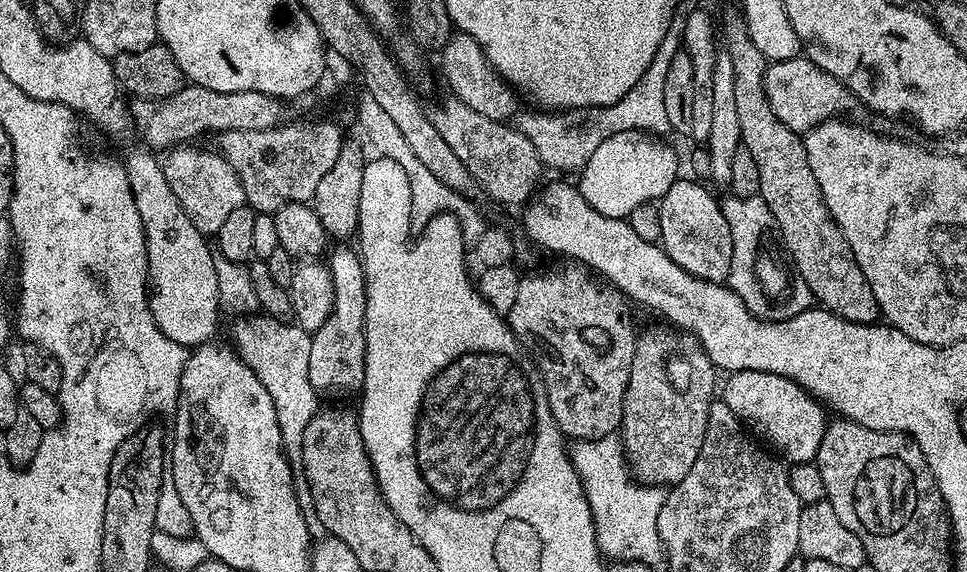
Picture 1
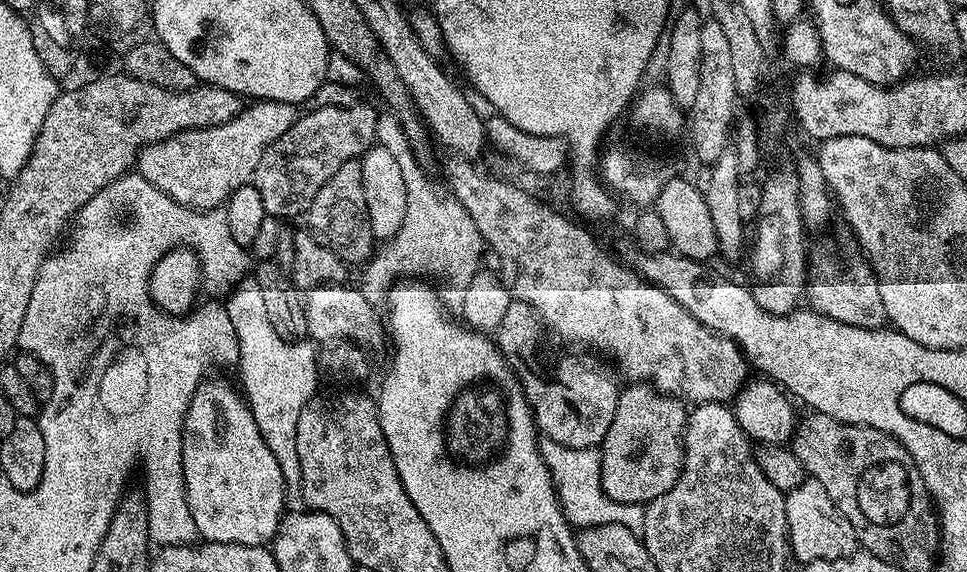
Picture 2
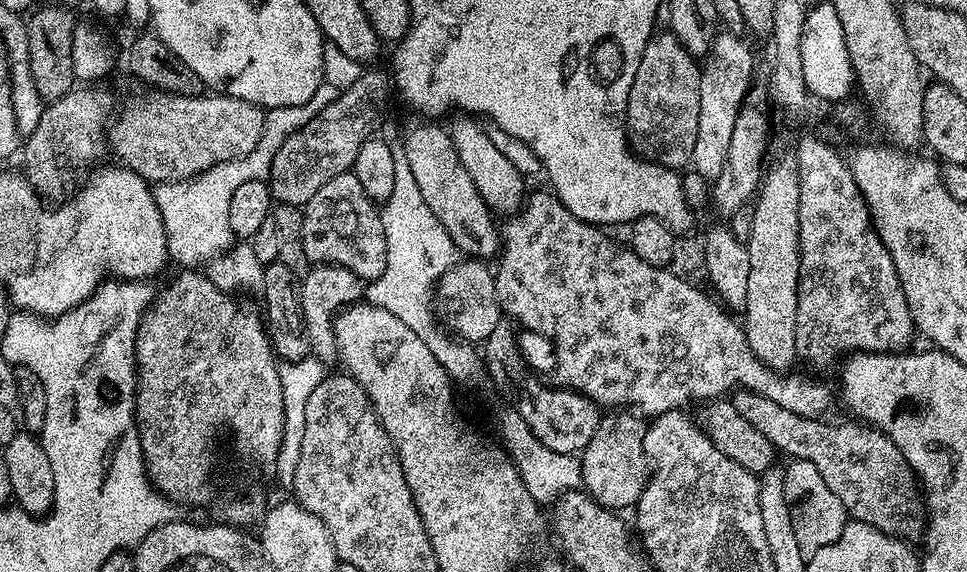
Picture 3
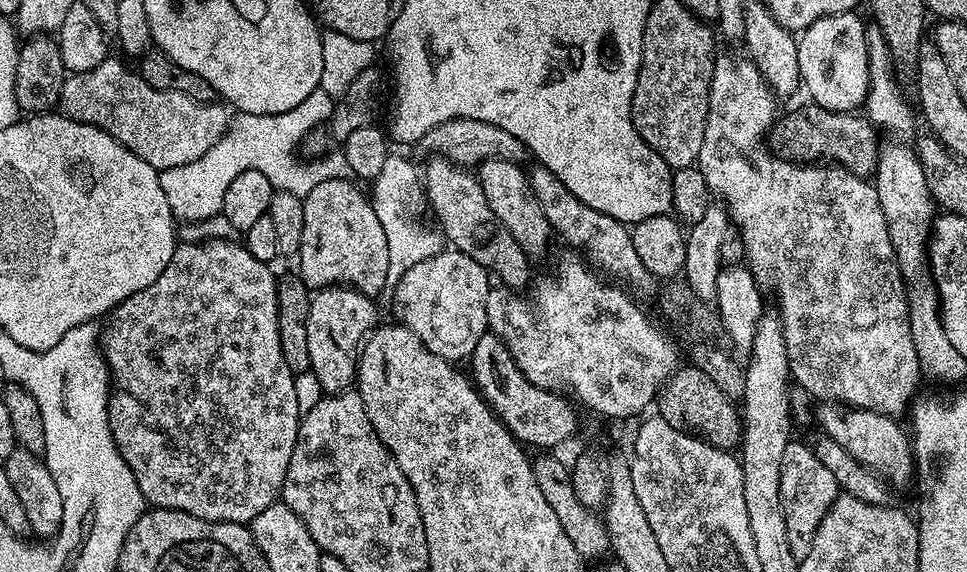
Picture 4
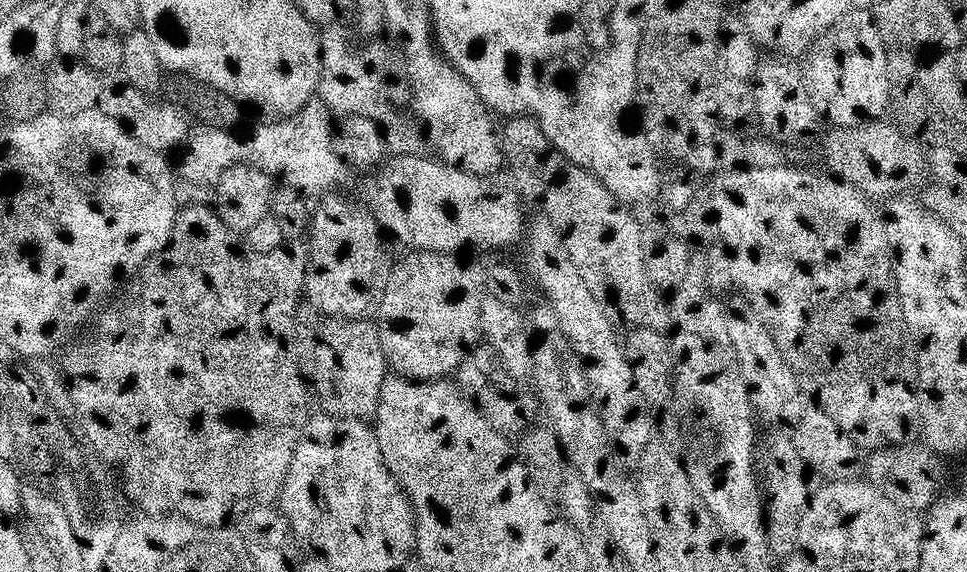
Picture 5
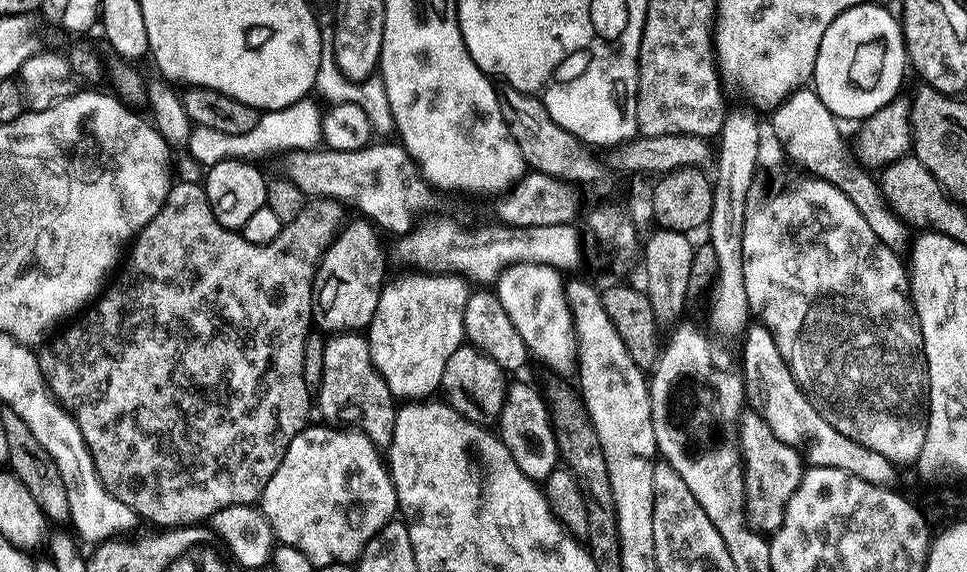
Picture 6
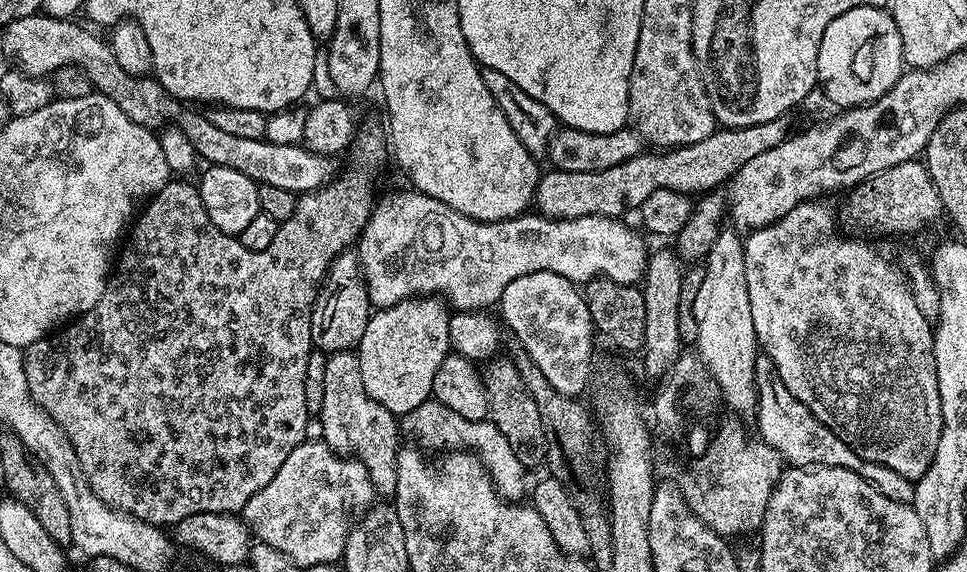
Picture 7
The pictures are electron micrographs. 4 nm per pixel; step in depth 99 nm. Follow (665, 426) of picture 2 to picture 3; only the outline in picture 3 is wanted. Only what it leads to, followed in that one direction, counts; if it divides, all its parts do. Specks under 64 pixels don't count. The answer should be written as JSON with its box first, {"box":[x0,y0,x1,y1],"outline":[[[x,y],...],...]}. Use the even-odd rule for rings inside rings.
{"box":[580,410,650,509],"outline":[[[616,410],[600,421],[594,438],[584,447],[580,461],[583,491],[604,508],[631,509],[640,501],[640,495],[650,475],[650,461],[644,449],[645,417],[632,410]]]}

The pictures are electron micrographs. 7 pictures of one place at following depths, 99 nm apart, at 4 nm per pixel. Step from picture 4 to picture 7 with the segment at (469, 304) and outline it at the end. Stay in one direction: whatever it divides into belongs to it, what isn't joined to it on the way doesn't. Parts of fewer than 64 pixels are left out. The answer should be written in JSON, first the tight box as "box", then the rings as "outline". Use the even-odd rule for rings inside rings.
{"box":[355,296,452,418],"outline":[[[417,296],[398,302],[389,308],[373,311],[372,317],[366,322],[366,331],[363,332],[360,343],[355,349],[356,357],[358,358],[358,366],[362,370],[362,386],[366,386],[366,392],[370,394],[370,398],[374,398],[379,404],[386,406],[386,410],[390,410],[393,416],[403,418],[406,414],[410,414],[410,410],[422,406],[432,396],[434,374],[438,374],[438,366],[442,366],[442,362],[450,355],[450,349],[452,347],[452,343],[450,342],[450,326],[448,325],[449,315],[449,305],[445,303],[443,299],[435,296]]]}

